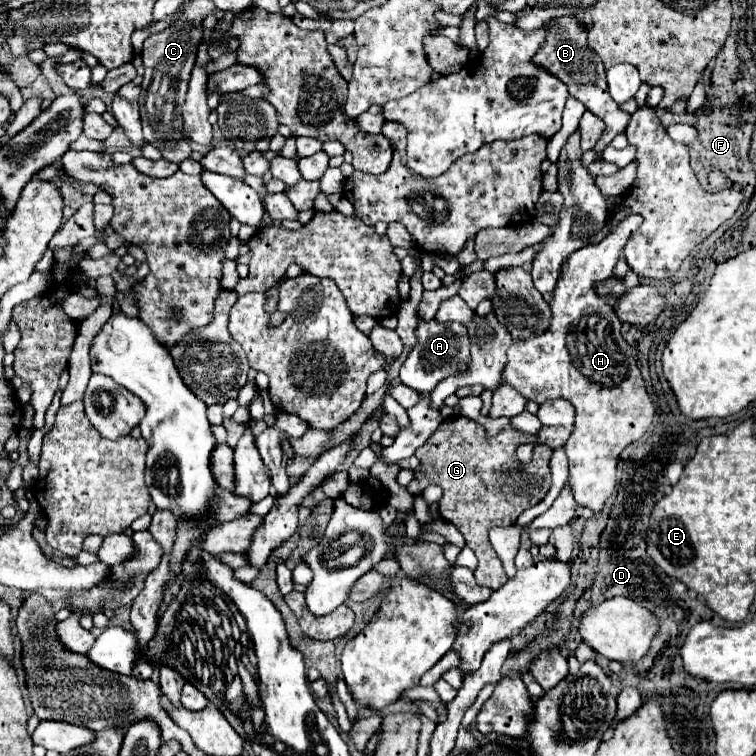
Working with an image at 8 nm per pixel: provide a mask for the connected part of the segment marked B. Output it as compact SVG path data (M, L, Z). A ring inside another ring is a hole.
M561 16L561 18L551 20L545 28L547 28L547 38L539 46L539 50L537 50L537 54L533 56L531 62L541 66L541 68L545 68L553 76L557 76L563 84L567 84L569 94L573 98L577 98L579 102L583 102L589 112L593 112L595 116L599 116L605 122L605 130L601 134L601 142L597 142L595 148L593 148L597 152L597 160L601 160L603 159L603 150L609 146L609 140L613 140L617 134L625 132L627 118L631 118L631 114L621 112L619 106L615 102L611 102L611 96L607 94L607 80L605 80L603 62L589 48L587 30L583 28L583 24L577 22L575 16Z

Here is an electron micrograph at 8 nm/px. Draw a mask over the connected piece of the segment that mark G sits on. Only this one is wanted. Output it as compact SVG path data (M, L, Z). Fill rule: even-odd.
M447 418L439 424L437 432L425 442L425 446L421 446L415 456L419 458L419 466L415 468L415 478L413 482L407 486L407 490L411 494L419 494L423 492L427 486L437 484L443 488L443 498L439 500L439 514L441 518L445 518L447 522L455 524L457 530L463 534L467 546L477 554L479 566L475 570L475 580L479 586L491 588L491 590L499 590L505 582L505 570L501 566L499 556L495 554L491 542L489 542L489 530L493 526L509 526L515 524L515 520L519 518L519 514L535 504L539 504L539 500L545 498L545 494L551 488L551 470L549 470L549 458L551 458L551 448L547 446L539 446L535 444L535 436L533 434L525 434L515 430L511 424L507 424L497 436L487 438L485 428L479 422L467 420L467 418ZM519 444L533 444L533 458L529 462L521 462L517 458L517 446Z

